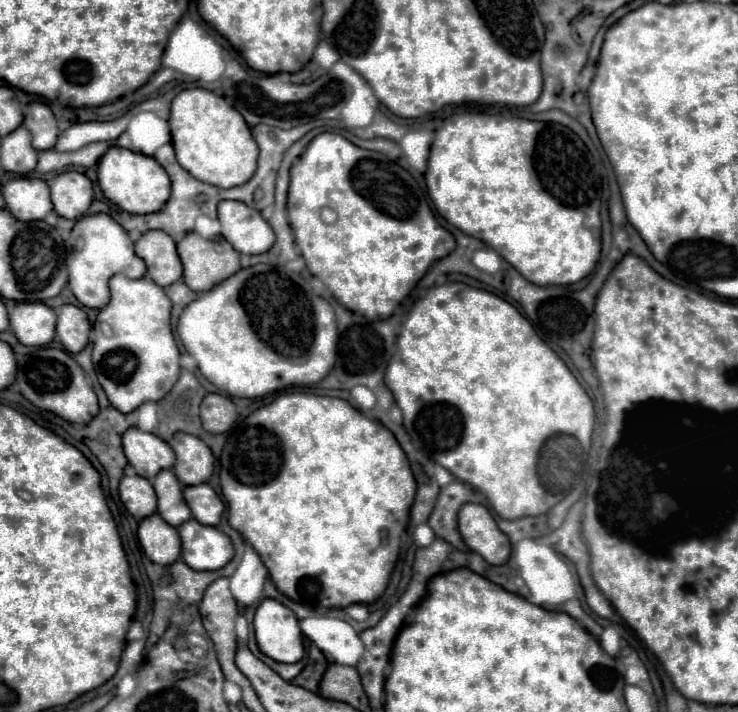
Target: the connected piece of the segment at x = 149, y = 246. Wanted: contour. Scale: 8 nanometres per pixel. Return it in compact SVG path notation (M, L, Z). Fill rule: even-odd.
M148 230L146 234L142 234L142 238L136 242L136 254L146 262L148 268L148 276L162 288L178 282L182 278L182 262L176 254L176 244L174 240L162 232L162 230Z

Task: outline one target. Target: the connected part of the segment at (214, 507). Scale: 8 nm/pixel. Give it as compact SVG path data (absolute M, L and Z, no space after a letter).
M208 484L186 486L184 488L184 500L188 502L192 516L198 522L204 522L208 526L216 526L220 522L222 512L224 512L224 504Z

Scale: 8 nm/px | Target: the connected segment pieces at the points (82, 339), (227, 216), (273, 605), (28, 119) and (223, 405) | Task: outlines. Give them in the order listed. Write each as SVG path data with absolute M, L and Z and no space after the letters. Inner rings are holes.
M64 304L56 312L58 312L56 336L60 338L66 352L76 354L84 350L84 346L88 344L88 334L90 334L90 322L86 312L72 304Z
M224 200L218 206L222 236L232 242L240 254L264 254L274 244L274 232L256 208L244 202Z
M262 600L254 616L254 632L260 652L276 662L294 664L304 656L298 618L276 600Z
M32 102L24 110L24 128L32 134L34 150L50 150L58 138L58 124L52 110L42 102Z
M208 394L200 404L200 418L204 430L212 434L222 434L234 426L236 406L228 396Z

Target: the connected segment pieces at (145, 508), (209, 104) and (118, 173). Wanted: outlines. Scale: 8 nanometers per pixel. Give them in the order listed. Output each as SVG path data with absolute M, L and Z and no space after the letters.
M124 476L118 486L118 494L126 510L136 518L146 518L156 510L156 494L152 484L140 476Z
M204 88L182 90L170 108L170 132L180 166L200 182L218 188L242 186L256 172L258 146L252 132L238 110L234 110L222 96Z
M120 146L108 148L98 162L98 184L104 196L128 214L152 214L162 208L170 196L170 178L164 168L150 156Z

